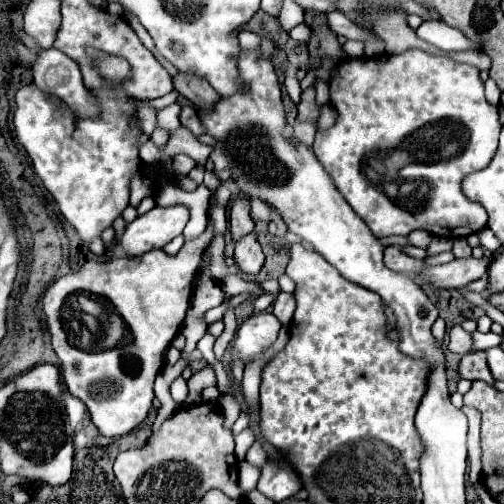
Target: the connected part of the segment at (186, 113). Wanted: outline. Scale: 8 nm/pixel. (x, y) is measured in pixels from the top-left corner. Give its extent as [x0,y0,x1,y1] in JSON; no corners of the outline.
[181,104,205,136]

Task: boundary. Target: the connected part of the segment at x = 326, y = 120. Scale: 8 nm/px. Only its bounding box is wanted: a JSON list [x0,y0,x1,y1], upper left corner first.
[319,104,337,130]

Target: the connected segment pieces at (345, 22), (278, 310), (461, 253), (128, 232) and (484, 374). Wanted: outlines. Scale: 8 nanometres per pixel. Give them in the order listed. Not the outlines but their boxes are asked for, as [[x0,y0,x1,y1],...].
[[327,10,378,43],[273,292,295,326],[453,238,471,258],[121,204,189,256],[459,350,493,386]]

